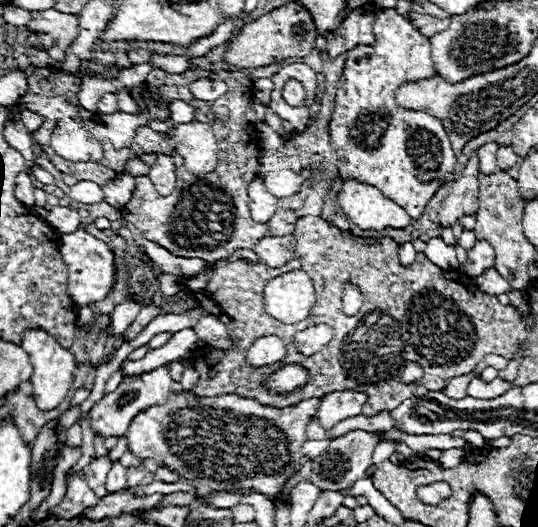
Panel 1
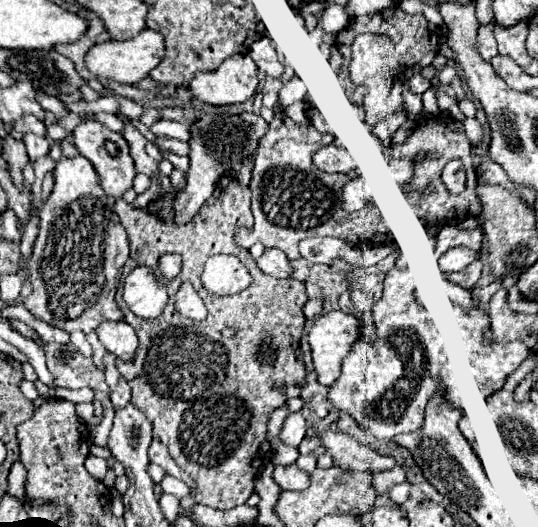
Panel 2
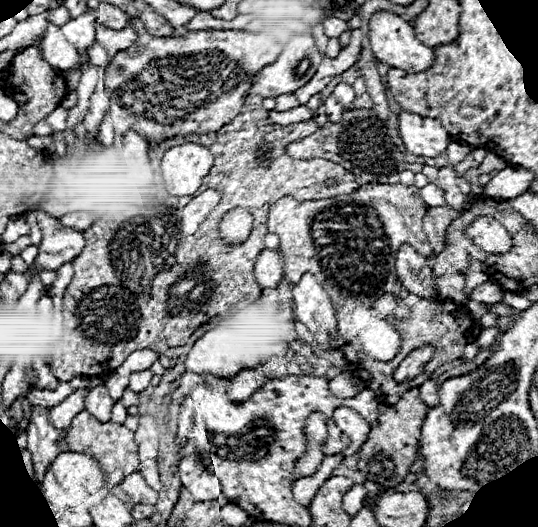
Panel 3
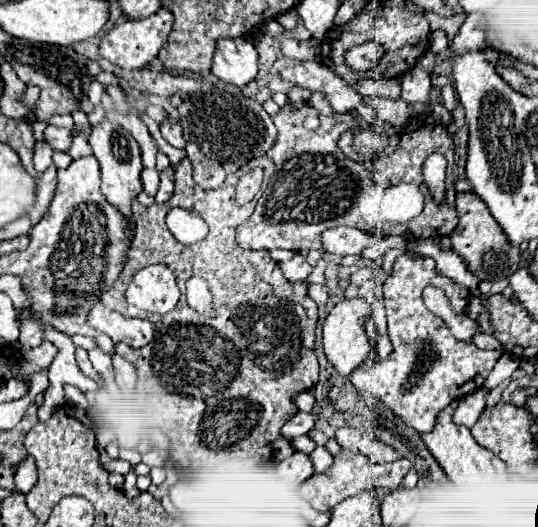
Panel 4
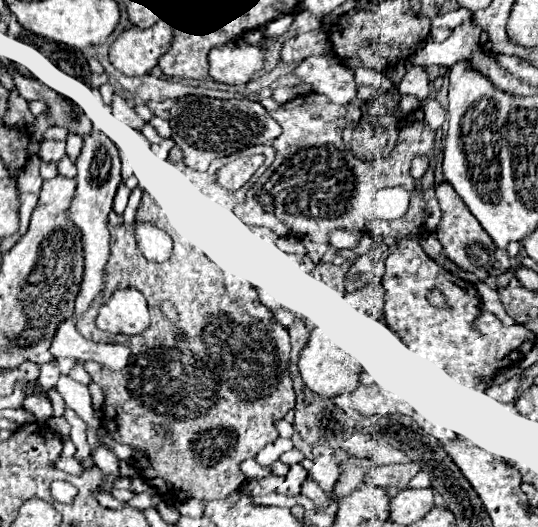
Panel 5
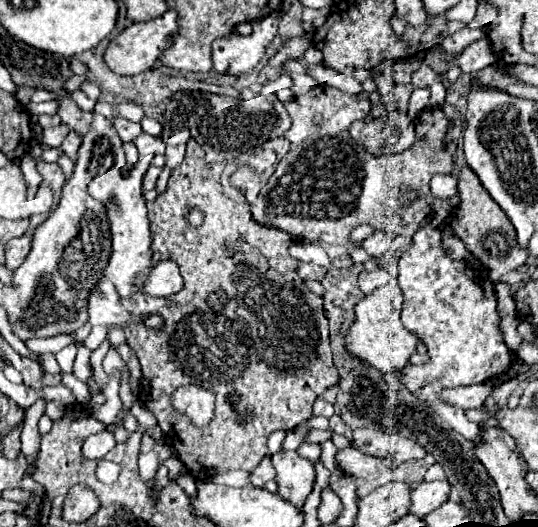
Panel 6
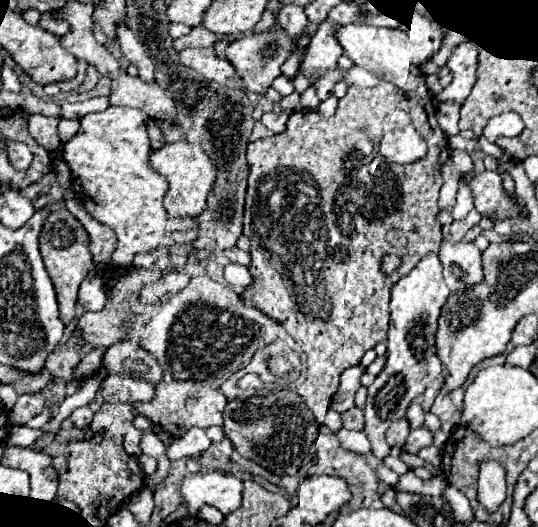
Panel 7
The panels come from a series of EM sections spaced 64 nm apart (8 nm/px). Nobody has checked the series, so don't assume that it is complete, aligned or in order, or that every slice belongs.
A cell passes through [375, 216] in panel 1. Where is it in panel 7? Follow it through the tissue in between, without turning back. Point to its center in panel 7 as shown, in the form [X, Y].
[191, 174]

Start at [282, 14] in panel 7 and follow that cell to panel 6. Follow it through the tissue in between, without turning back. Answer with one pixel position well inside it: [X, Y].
[329, 511]

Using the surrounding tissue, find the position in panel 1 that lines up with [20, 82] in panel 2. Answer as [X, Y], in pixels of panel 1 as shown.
[60, 477]

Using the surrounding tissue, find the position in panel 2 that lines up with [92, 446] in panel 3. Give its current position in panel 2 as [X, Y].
[322, 505]

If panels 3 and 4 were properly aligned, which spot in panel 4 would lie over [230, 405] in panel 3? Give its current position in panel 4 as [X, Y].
[385, 353]

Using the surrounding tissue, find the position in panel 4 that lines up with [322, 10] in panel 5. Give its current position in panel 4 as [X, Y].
[314, 16]

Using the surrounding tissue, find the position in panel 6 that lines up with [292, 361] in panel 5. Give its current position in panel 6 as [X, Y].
[332, 336]

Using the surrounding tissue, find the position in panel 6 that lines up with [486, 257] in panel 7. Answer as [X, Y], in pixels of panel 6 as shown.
[76, 314]

